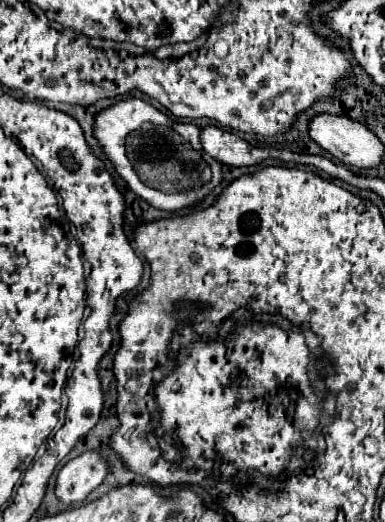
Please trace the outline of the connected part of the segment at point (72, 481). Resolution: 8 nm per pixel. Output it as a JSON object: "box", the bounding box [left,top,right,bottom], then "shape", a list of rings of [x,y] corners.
{"box":[55,452,107,504],"shape":[[[85,452],[71,462],[67,462],[55,482],[55,496],[63,504],[83,502],[89,492],[93,492],[107,474],[107,462],[99,452]]]}

